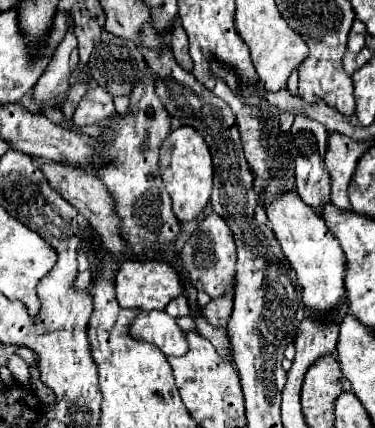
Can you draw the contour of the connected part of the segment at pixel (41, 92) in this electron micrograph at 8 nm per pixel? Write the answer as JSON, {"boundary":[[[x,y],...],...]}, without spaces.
{"boundary":[[[73,24],[69,26],[69,32],[65,34],[63,42],[59,44],[53,60],[49,62],[47,70],[35,84],[35,102],[39,108],[55,106],[55,98],[69,92],[69,54],[77,48],[77,38],[73,34]]]}

